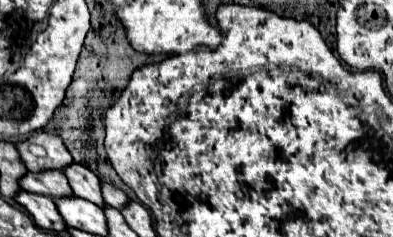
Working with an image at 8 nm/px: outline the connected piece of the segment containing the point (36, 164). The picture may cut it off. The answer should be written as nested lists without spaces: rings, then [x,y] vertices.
[[[36,132],[32,138],[18,144],[18,152],[30,172],[64,170],[74,162],[62,138],[48,132]]]

